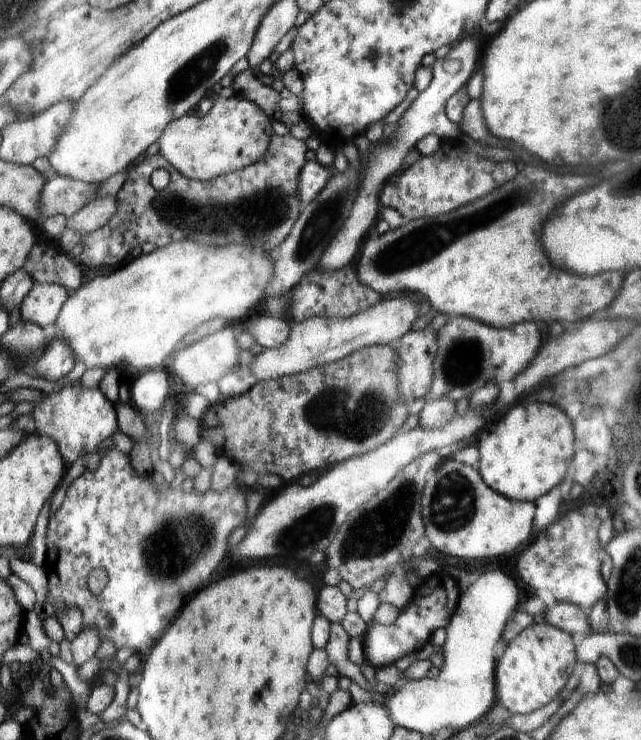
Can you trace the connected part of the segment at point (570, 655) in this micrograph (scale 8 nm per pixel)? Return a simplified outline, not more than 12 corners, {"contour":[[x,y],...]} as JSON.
{"contour":[[532,623],[497,660],[510,713],[559,696],[578,668],[570,634]]}

